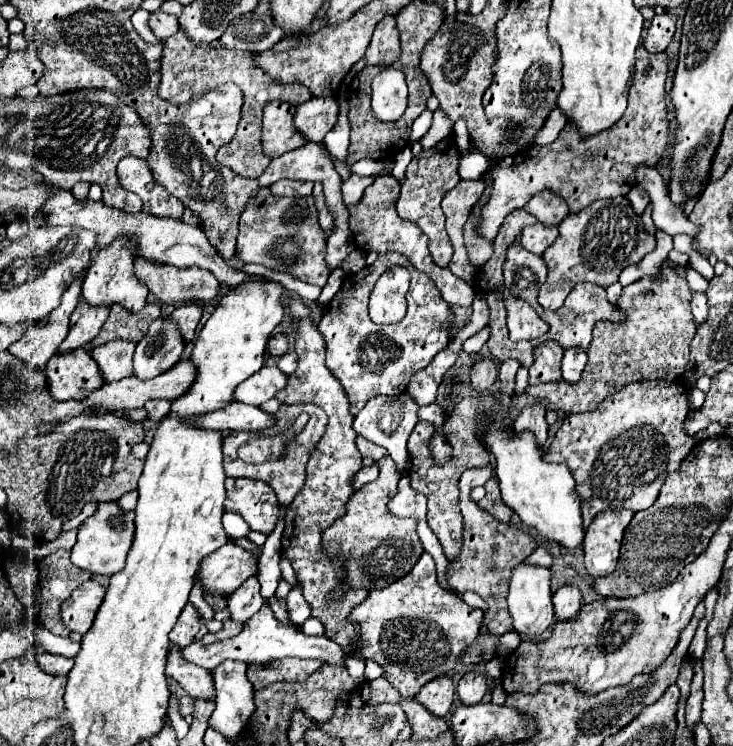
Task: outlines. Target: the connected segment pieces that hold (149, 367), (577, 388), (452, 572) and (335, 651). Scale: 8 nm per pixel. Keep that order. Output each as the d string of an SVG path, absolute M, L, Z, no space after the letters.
M166 318L150 324L148 334L138 342L134 352L134 374L148 380L164 372L164 362L178 362L184 350L184 340L178 328Z
M670 262L662 268L662 278L650 278L644 276L638 282L626 286L622 290L622 296L616 302L616 308L624 312L622 322L610 322L610 320L598 320L592 330L592 342L588 346L588 364L580 376L578 382L570 384L566 380L548 382L548 384L536 384L528 386L526 392L530 396L544 398L552 408L556 408L562 416L570 416L576 412L588 412L596 410L608 396L616 394L622 386L632 382L644 382L644 380L678 380L688 364L688 346L696 334L696 324L690 312L690 296L692 290L686 284L686 270L682 266L674 266Z
M482 466L482 468L468 468L460 476L460 484L458 484L460 510L464 516L462 548L460 548L458 558L448 564L446 580L458 596L462 596L464 592L476 592L478 596L482 596L482 600L488 604L488 610L484 610L482 628L486 628L486 632L490 632L494 636L500 636L500 634L512 630L512 618L510 618L508 604L506 604L512 570L538 548L538 542L524 530L518 530L510 524L492 520L492 516L484 514L484 510L480 510L478 504L474 504L470 500L470 490L474 486L486 484L486 480L492 476L492 472L494 472L492 466Z
M262 606L260 612L256 612L256 616L252 616L240 634L236 634L234 638L228 638L228 640L222 640L222 642L216 642L216 644L210 644L210 646L200 646L198 642L192 642L190 646L182 648L182 656L198 666L204 666L206 670L212 670L216 668L216 664L222 664L224 660L240 660L240 662L246 662L246 664L252 664L252 662L260 662L260 664L268 664L276 658L288 658L288 656L294 656L294 658L316 658L320 660L322 664L340 664L344 666L344 656L346 652L332 640L328 638L320 638L320 636L306 636L304 632L292 628L292 626L286 626L282 622L278 622L272 614L272 610L268 606Z

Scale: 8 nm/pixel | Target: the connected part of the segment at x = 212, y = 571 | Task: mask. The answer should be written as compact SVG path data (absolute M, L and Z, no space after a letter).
M224 544L200 562L196 580L200 582L202 590L212 596L230 596L246 578L254 576L256 572L258 572L258 560L252 554L248 554L244 548L236 544Z

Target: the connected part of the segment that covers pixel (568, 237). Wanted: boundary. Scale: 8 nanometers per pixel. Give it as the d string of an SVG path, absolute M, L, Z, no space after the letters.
M626 196L598 200L578 214L568 214L560 222L558 230L558 238L542 254L548 266L548 278L540 288L538 302L544 310L558 310L574 284L592 282L606 288L608 284L618 282L618 276L626 266L640 262L656 248L656 238L644 232L642 220L640 216L636 216Z

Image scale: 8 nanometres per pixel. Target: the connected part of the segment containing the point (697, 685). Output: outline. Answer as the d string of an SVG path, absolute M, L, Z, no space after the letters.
M698 662L694 666L694 680L690 688L690 698L686 702L686 724L690 730L692 730L692 724L700 720L700 712L702 712L702 666Z

